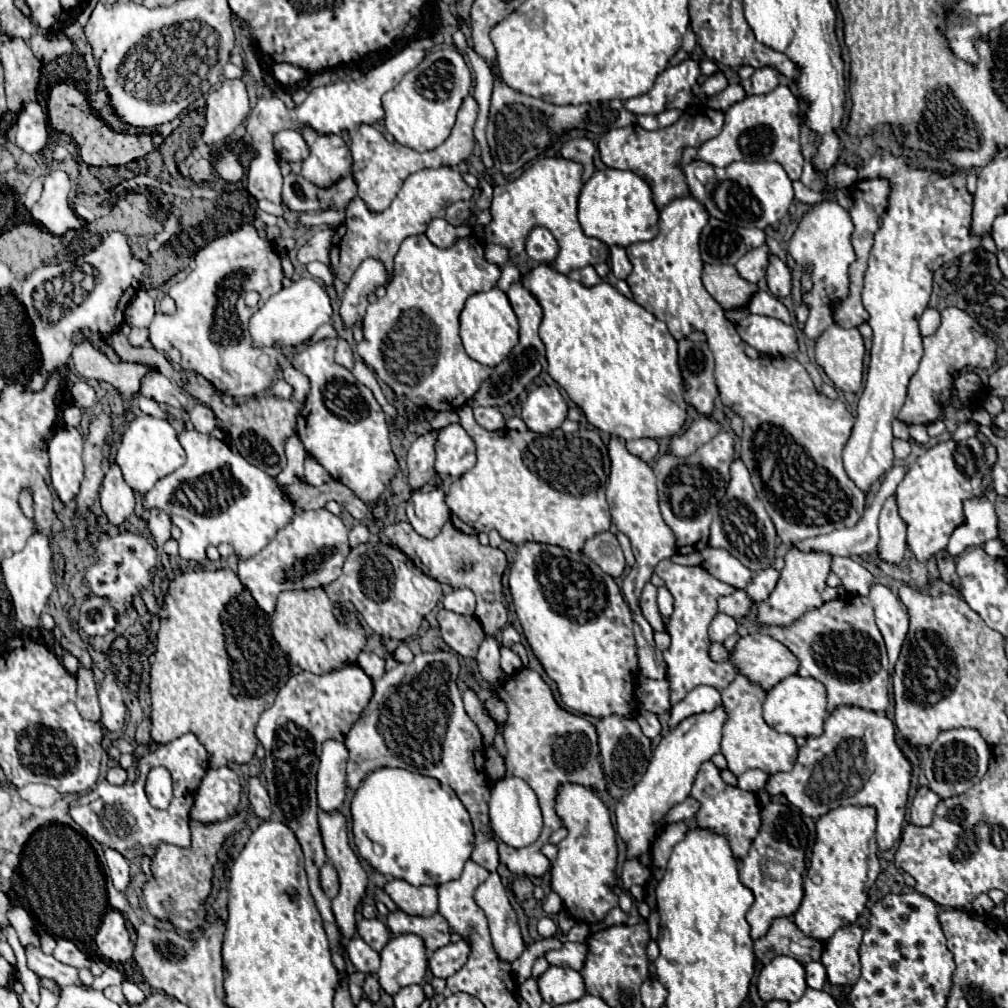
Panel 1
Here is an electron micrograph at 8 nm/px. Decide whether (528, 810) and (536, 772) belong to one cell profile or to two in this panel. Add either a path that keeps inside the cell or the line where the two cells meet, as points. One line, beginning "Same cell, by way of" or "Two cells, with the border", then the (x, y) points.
Two cells, with the border (515, 848), (530, 846), (530, 844), (534, 844), (538, 840), (542, 833), (543, 818), (538, 797), (534, 790), (521, 778), (505, 777)

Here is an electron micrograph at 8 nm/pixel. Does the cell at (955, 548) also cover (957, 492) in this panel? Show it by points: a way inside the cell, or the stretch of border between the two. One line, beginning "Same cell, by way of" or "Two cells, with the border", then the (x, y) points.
Two cells, with the border (944, 554), (950, 534), (952, 534), (956, 526), (964, 523), (963, 503), (974, 496), (983, 496), (986, 492)

